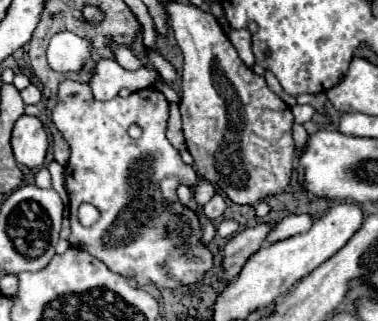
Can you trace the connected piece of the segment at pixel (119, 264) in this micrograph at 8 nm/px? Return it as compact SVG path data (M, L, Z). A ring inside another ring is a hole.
M62 82L60 104L52 112L56 128L62 132L70 144L70 160L66 164L66 190L70 194L70 238L68 244L80 250L86 250L90 256L98 258L108 266L108 270L134 280L138 286L154 284L156 288L176 290L182 286L192 286L202 282L206 272L214 266L210 248L202 242L202 226L196 212L180 204L176 196L176 186L180 182L192 184L196 172L192 166L184 164L178 150L166 138L166 120L168 120L168 100L154 88L146 88L130 94L128 98L112 98L108 102L94 100L88 84L80 82ZM138 124L142 136L138 140L128 136L128 126ZM90 202L98 208L100 220L90 228L84 228L78 222L78 206Z

